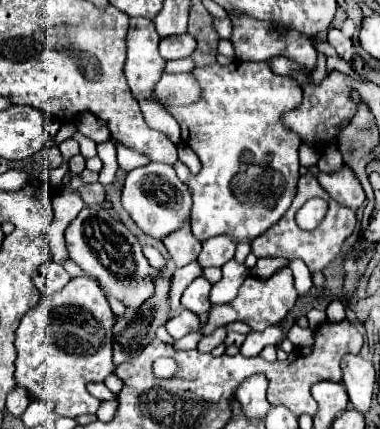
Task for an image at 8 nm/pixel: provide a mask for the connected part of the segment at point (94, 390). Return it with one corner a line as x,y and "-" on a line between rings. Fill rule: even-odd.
93,382
93,384
87,384
87,390
91,396
95,396
97,400
111,400
115,398
113,392
103,384
103,382

